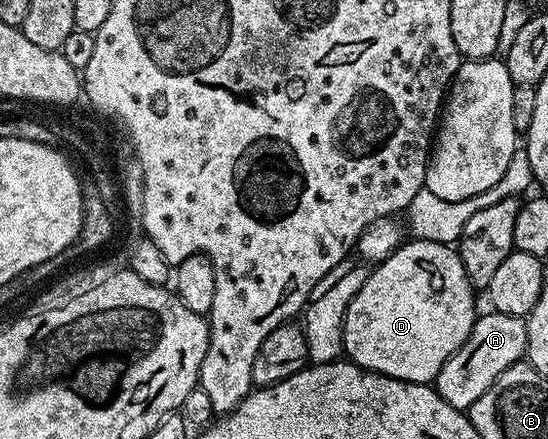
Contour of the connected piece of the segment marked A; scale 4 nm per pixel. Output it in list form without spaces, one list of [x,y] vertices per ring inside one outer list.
[[[494,309],[488,312],[488,315],[480,314],[476,318],[465,345],[461,345],[461,349],[457,349],[445,365],[441,365],[441,373],[437,373],[433,384],[436,393],[458,411],[466,412],[471,408],[473,401],[488,391],[493,381],[505,373],[505,369],[520,362],[527,353],[526,318],[506,315]]]

